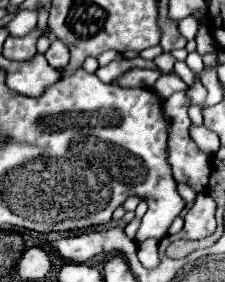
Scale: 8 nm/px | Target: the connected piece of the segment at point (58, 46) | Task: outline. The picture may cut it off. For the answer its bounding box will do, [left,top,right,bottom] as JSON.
[45,39,69,69]

